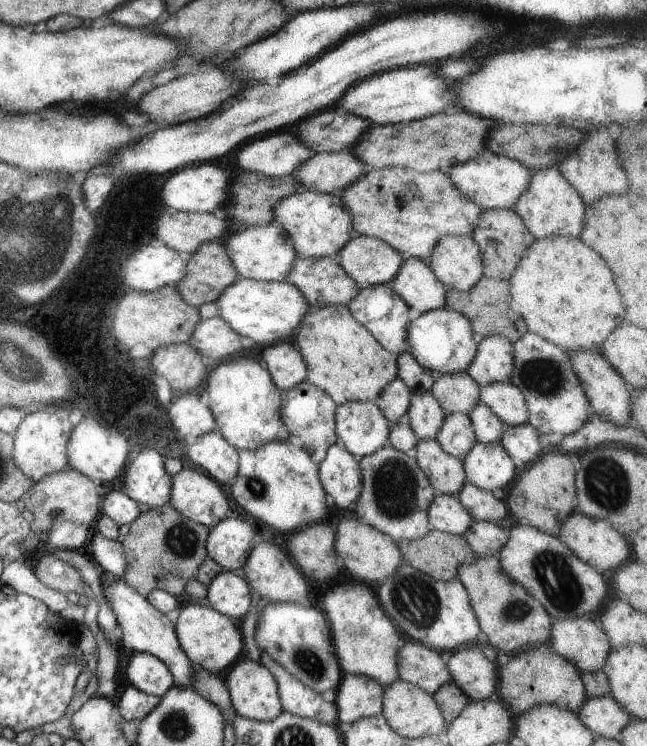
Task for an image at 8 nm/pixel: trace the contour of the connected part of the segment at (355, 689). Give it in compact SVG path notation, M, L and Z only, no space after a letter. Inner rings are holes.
M344 673L333 703L338 708L337 725L343 730L356 720L382 715L383 686L368 676Z

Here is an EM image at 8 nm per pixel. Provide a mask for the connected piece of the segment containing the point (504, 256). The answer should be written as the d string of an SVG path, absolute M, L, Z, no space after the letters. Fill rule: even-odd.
M504 208L483 209L480 222L476 224L476 228L472 228L472 238L480 248L483 276L506 281L516 270L520 256L524 256L524 252L535 240L535 236L526 228L524 221L516 214L516 211Z

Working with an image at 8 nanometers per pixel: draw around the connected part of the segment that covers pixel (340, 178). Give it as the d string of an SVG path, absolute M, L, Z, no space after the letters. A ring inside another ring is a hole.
M349 150L316 153L292 170L294 180L303 190L338 193L372 171L370 164L352 156Z

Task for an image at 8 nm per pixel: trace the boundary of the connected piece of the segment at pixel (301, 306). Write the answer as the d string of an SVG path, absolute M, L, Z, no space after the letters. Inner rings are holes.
M239 278L230 286L224 288L220 298L215 301L219 317L228 326L256 344L266 347L276 342L289 341L300 326L300 320L309 310L309 304L304 294L293 284L282 282L264 282L254 279Z

